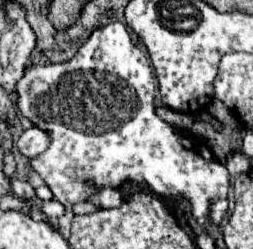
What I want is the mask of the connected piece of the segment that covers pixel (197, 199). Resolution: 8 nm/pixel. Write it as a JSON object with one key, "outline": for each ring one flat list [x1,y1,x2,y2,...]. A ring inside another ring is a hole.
{"outline":[[120,21,98,27,72,59,24,69,16,85,18,111,32,125,50,133,48,149,32,159,30,167,46,181,54,199,72,207,102,185,118,187,122,181,144,181,160,197,186,195,194,203,198,223,206,221,210,203,228,193,228,169,220,165,206,143,176,133,156,115,155,90,148,59,132,43,126,25],[120,103,124,103,124,109,118,115,114,105],[84,179,92,179,94,187,88,189]]}

